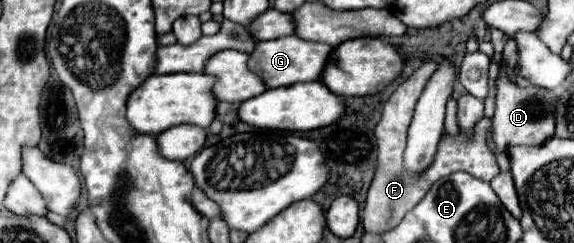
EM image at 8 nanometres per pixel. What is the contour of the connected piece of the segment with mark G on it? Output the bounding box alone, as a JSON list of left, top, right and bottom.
[249,34,333,88]

